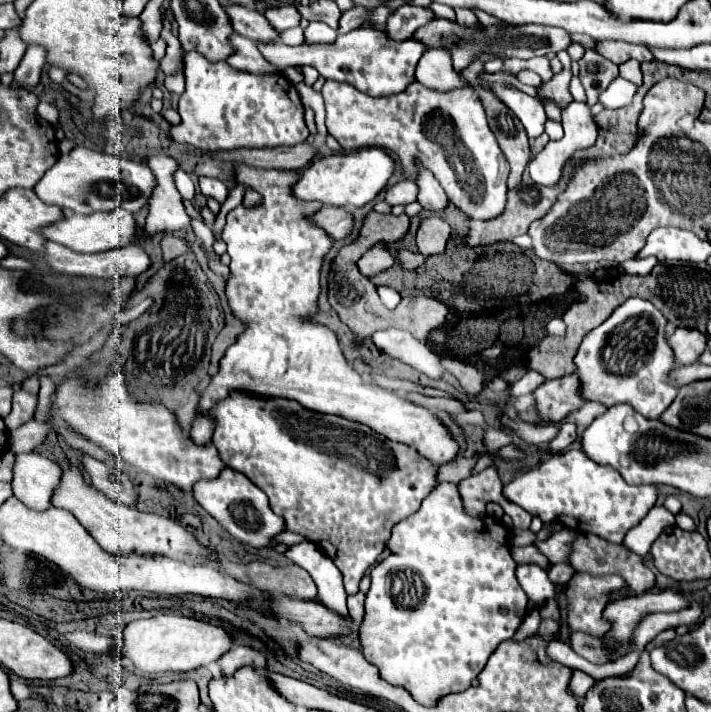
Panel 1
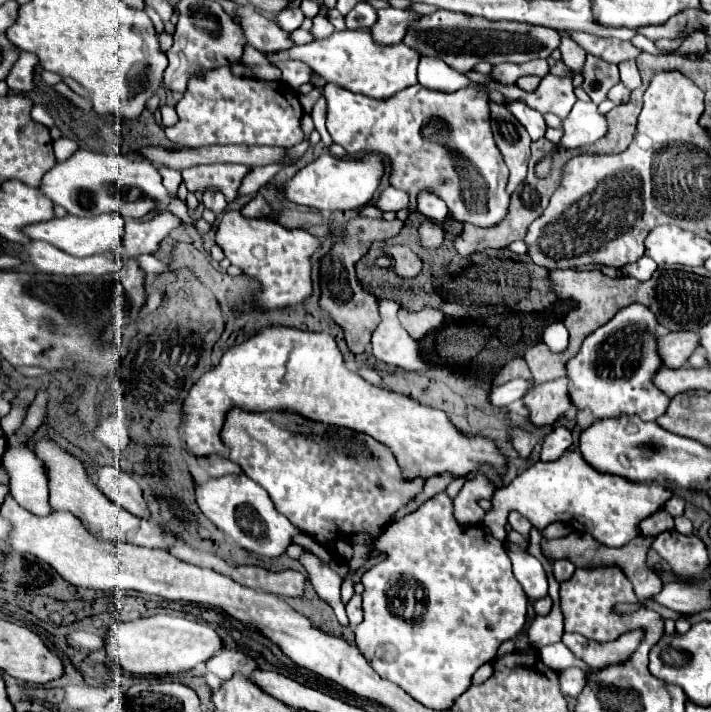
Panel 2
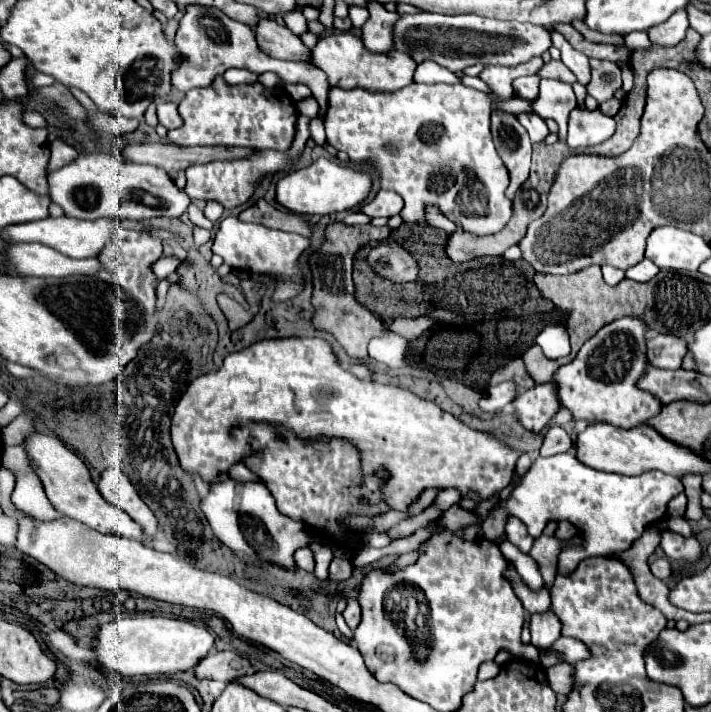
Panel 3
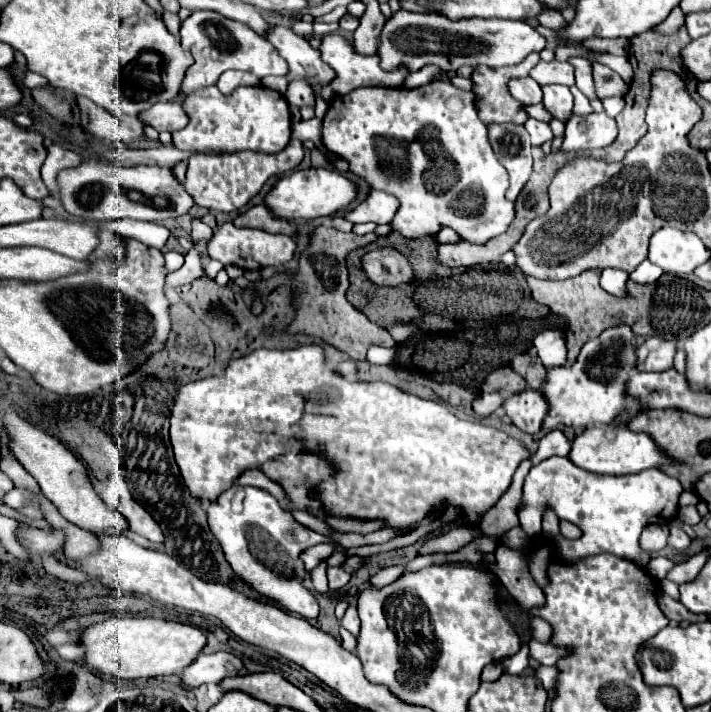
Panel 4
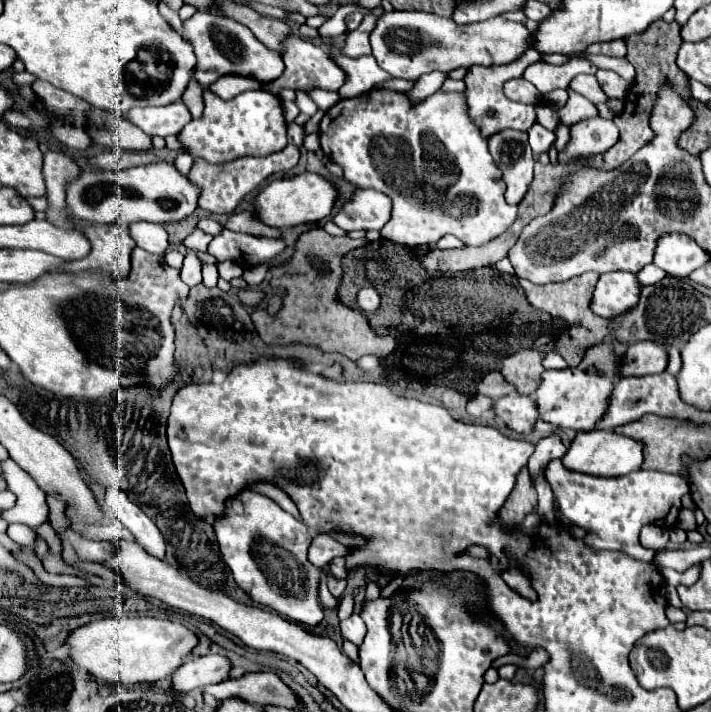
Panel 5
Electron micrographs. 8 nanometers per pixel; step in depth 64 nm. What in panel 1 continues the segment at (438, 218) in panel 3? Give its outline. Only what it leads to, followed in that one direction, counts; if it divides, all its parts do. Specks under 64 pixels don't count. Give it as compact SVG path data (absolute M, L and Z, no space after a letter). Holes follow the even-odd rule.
M416 162L416 168L418 168L418 176L416 176L416 182L420 186L420 194L418 194L418 202L422 202L422 206L426 210L432 210L432 212L442 212L448 204L448 198L444 194L444 190L440 188L438 180L432 176L432 172L428 172L420 162Z

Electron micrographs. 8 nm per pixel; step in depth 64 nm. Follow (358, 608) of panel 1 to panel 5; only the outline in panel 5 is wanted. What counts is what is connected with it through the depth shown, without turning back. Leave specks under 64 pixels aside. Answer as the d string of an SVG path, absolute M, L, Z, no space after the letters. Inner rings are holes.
M354 612L350 618L342 620L342 622L340 622L340 628L342 628L342 636L344 636L344 638L348 638L350 642L354 642L356 646L362 644L364 634L366 634L366 628L364 628L362 618L360 618L356 612Z

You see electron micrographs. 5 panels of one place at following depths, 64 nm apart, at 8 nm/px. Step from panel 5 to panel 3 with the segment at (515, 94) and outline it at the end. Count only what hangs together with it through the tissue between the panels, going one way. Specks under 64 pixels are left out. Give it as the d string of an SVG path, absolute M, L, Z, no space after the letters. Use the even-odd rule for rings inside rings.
M526 76L526 78L516 78L514 80L514 90L524 98L524 100L534 100L538 96L538 76Z

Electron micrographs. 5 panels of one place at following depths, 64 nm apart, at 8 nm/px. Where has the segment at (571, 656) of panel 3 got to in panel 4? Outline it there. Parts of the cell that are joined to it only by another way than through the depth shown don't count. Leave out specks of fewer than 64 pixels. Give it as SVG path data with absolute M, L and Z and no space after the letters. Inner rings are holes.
M530 640L530 656L536 658L540 664L556 664L558 660L562 660L564 656L570 656L572 650L570 648L562 648L556 644L542 644L536 640Z

